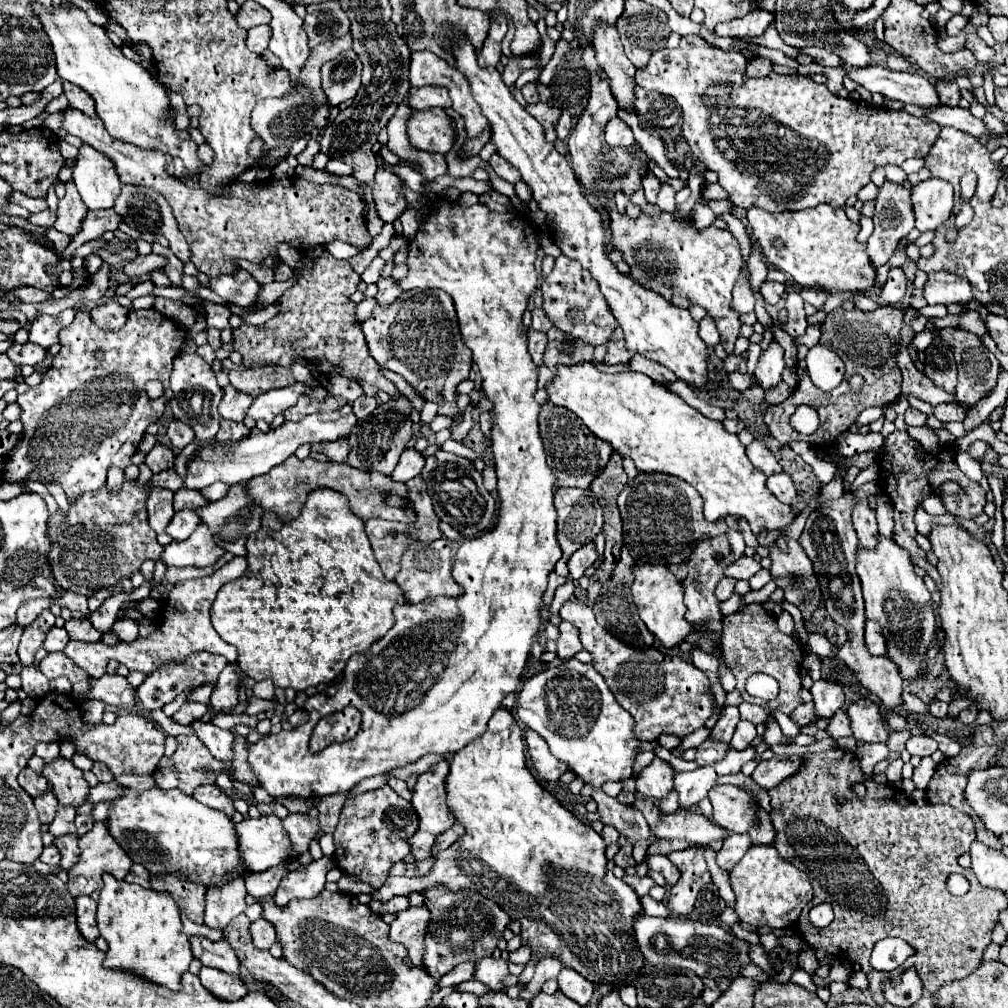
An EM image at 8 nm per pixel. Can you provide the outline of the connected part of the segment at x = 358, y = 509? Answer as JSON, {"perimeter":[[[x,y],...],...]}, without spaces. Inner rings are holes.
{"perimeter":[[[290,456],[286,462],[282,462],[282,466],[274,466],[274,470],[246,482],[244,488],[250,500],[254,500],[264,512],[274,512],[280,518],[280,522],[290,522],[292,518],[296,518],[300,514],[306,494],[316,488],[332,488],[336,492],[342,492],[350,500],[352,512],[364,522],[372,518],[382,518],[382,520],[398,520],[398,522],[410,524],[416,520],[416,512],[410,506],[394,508],[384,500],[384,494],[396,494],[406,498],[406,486],[402,482],[394,482],[390,476],[384,476],[378,472],[356,470],[348,464],[316,462],[312,458],[298,460],[296,456]]]}

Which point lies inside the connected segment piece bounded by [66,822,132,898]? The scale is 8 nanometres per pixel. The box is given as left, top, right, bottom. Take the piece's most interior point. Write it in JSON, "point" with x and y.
{"point":[99,853]}

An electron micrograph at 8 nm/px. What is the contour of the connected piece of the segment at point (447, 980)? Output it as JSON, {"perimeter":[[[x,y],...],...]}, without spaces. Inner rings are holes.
{"perimeter":[[[462,962],[458,966],[454,966],[454,970],[450,970],[450,974],[444,974],[440,980],[438,980],[438,988],[444,988],[444,986],[456,986],[460,982],[466,982],[472,978],[472,970],[474,970],[474,964],[472,962]]]}

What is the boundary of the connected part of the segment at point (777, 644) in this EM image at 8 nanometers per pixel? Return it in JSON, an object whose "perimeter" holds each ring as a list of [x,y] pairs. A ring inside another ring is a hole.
{"perimeter":[[[748,604],[748,606],[744,606],[742,610],[738,610],[738,612],[734,612],[734,614],[728,614],[728,616],[724,618],[722,652],[724,652],[724,664],[726,664],[726,666],[732,670],[732,674],[736,676],[736,682],[738,682],[738,684],[736,684],[736,690],[742,694],[742,698],[748,700],[748,702],[752,702],[752,704],[762,706],[762,708],[768,712],[766,726],[768,726],[770,720],[774,720],[774,716],[772,716],[774,710],[782,710],[782,712],[786,712],[786,714],[792,714],[794,708],[798,708],[798,706],[802,704],[802,696],[800,696],[800,690],[802,690],[802,678],[800,678],[800,672],[802,672],[804,648],[794,640],[794,636],[790,636],[790,634],[782,634],[782,632],[778,630],[776,618],[774,618],[770,612],[766,612],[766,610],[762,608],[762,604]],[[756,672],[770,674],[772,678],[778,680],[778,684],[780,684],[780,694],[778,694],[774,700],[768,700],[768,702],[766,702],[766,700],[750,698],[750,694],[744,692],[744,682],[746,682],[752,674],[756,674]]]}

